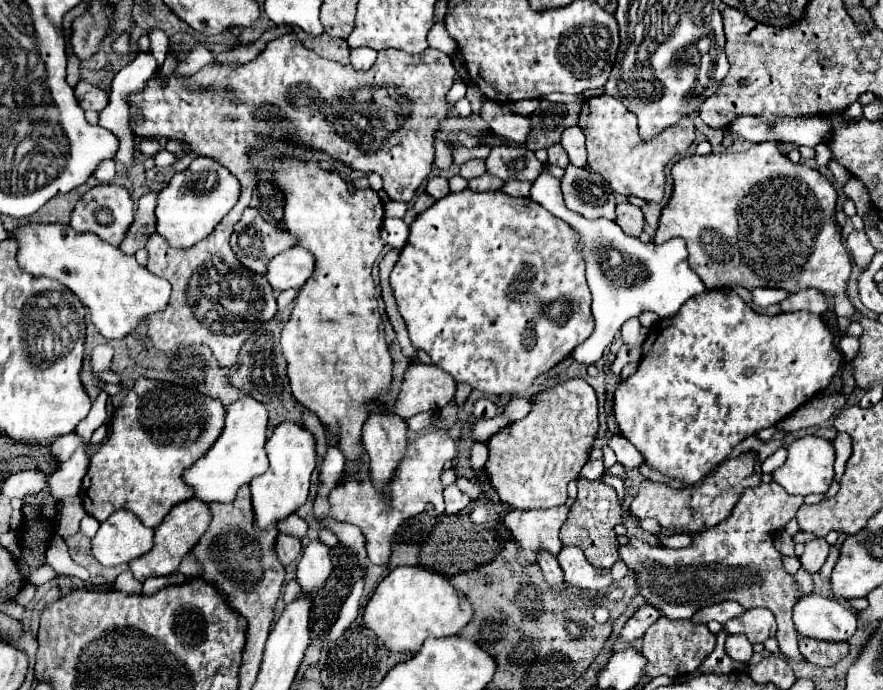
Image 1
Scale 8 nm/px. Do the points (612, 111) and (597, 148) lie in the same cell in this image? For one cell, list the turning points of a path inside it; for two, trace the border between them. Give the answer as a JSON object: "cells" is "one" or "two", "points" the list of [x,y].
{"cells":"one","points":[[603,130]]}

